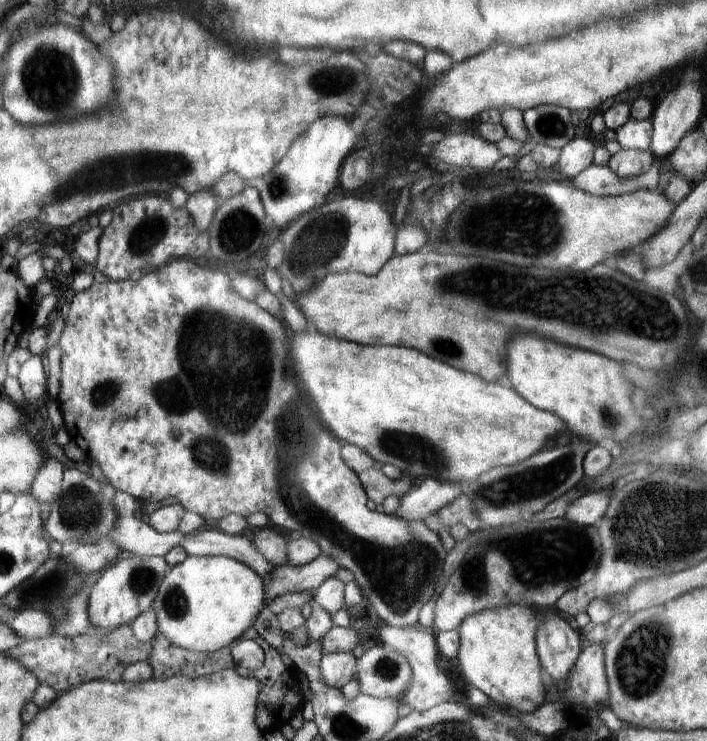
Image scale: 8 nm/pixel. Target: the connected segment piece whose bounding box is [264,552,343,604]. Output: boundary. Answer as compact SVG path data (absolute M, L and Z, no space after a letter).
M322 552L311 563L305 565L275 566L273 576L264 581L268 603L271 604L276 597L283 596L284 593L314 591L327 578L334 577L342 567L338 560Z

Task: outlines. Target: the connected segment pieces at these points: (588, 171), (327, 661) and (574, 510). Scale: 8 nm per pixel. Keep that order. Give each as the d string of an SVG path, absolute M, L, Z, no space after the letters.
M655 161L645 173L625 179L612 171L608 165L592 165L587 166L582 173L572 177L566 183L585 193L599 197L623 195L634 193L635 190L656 188L660 180L660 169L660 162Z
M352 651L332 654L323 654L320 661L322 678L338 690L352 676L354 676L354 668L357 668L357 660L354 660Z
M598 489L578 497L569 506L564 517L581 525L594 526L604 518L610 504L610 496L603 489Z

